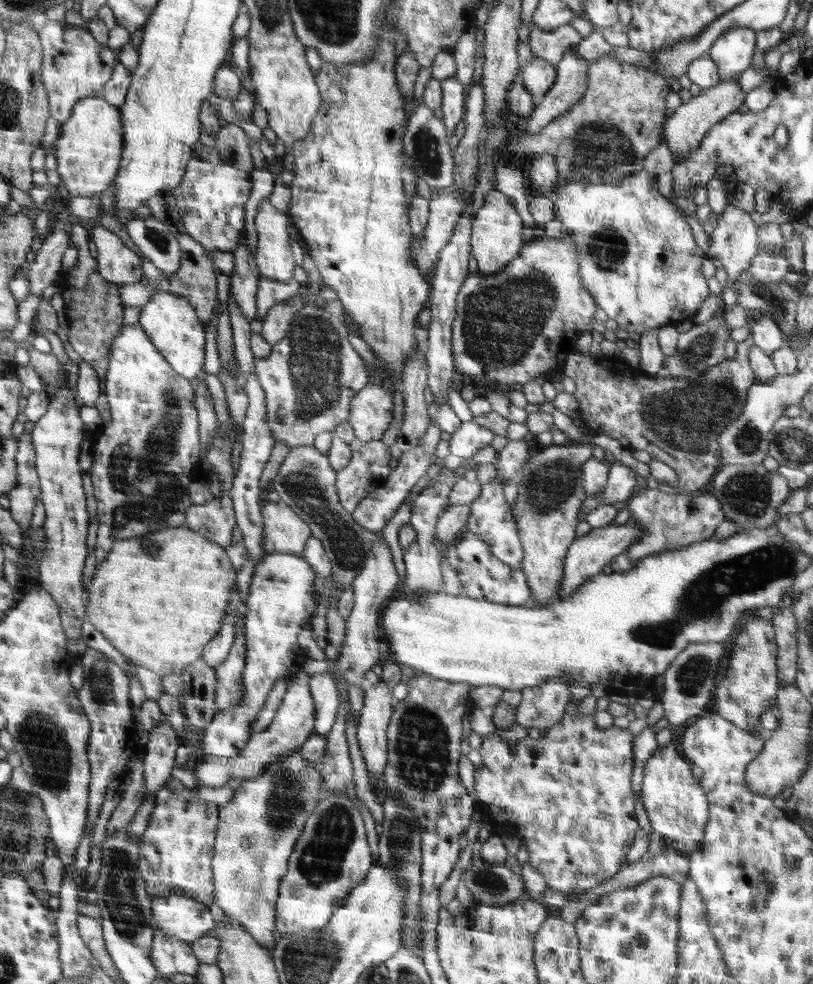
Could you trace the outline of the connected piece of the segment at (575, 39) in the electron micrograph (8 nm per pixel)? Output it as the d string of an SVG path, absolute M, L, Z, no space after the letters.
M532 24L531 36L526 43L538 59L544 59L556 65L567 50L582 40L581 35L570 24L559 26L554 30L542 30Z

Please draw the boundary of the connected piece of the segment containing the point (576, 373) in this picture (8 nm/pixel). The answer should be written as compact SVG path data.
M748 336L744 342L737 344L737 352L732 360L727 358L696 378L666 378L662 375L628 378L608 364L598 364L579 352L567 358L564 374L574 380L574 396L579 404L578 415L586 427L598 430L596 434L618 440L632 454L643 450L650 453L652 459L660 460L674 469L678 476L676 488L686 493L697 492L712 478L716 464L721 460L718 437L733 420L741 416L748 392L757 382L752 364L749 363L752 346L752 338Z

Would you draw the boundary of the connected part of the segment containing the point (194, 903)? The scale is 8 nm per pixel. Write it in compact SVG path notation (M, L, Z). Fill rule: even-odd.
M170 894L151 901L153 930L192 944L214 928L206 904L183 894Z

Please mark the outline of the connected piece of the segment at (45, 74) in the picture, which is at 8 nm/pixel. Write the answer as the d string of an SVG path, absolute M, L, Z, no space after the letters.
M48 19L37 31L42 45L41 79L47 92L49 112L61 123L73 115L73 108L86 97L96 97L104 91L114 68L115 52L98 44L88 28L66 21Z

